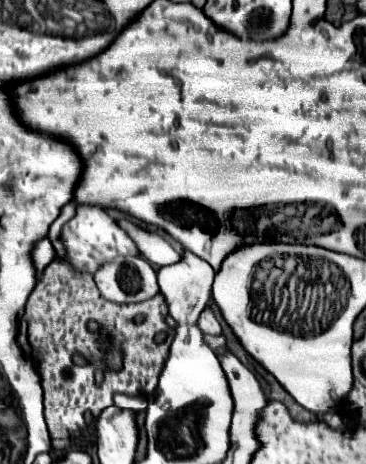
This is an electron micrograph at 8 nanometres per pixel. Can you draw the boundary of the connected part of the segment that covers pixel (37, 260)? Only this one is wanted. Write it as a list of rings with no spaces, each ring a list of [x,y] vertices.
[[[48,237],[40,239],[34,245],[34,249],[32,249],[32,263],[36,265],[36,279],[40,279],[40,275],[54,261],[54,257],[56,257],[56,251],[54,251],[54,247],[52,247],[52,243],[50,243]]]

